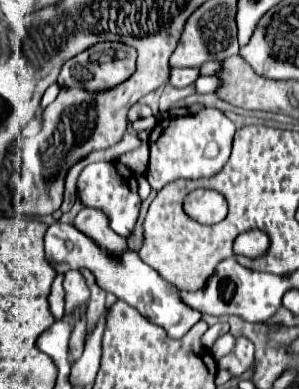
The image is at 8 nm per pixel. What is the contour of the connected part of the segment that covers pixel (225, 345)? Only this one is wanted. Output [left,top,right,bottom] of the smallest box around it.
[210,334,234,360]

